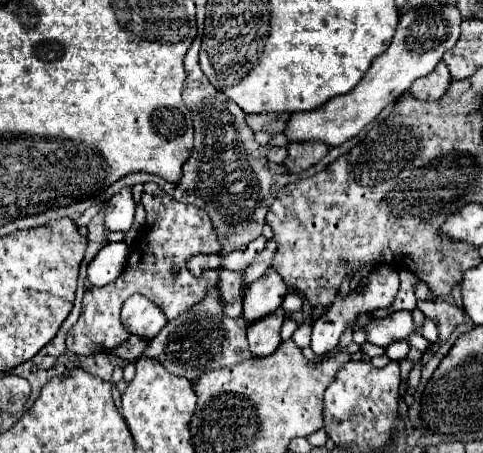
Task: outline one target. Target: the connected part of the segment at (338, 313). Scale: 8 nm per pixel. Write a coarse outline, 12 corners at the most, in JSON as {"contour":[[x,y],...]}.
{"contour":[[390,265],[370,273],[362,289],[336,297],[312,321],[316,355],[332,351],[358,317],[386,309],[398,293]]}

